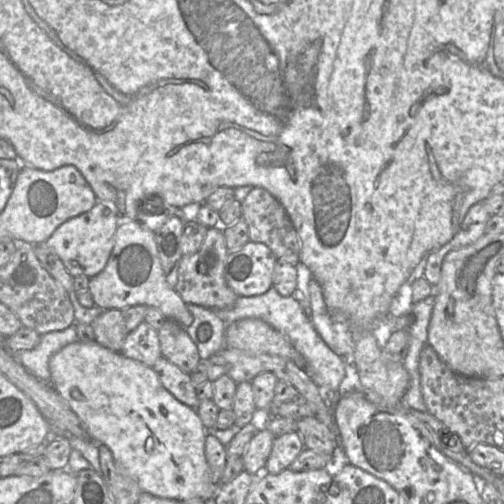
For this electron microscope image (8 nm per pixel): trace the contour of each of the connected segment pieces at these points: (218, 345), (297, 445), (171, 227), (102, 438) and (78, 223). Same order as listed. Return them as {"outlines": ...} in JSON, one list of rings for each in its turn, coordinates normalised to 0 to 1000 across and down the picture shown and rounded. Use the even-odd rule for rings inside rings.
{"outlines":[[[[542,567],[518,585],[472,587],[466,603],[452,613],[419,615],[389,603],[371,603],[371,609],[383,625],[385,635],[369,651],[369,657],[389,683],[399,714],[413,712],[448,688],[446,655],[450,641],[484,631],[510,631],[532,641],[575,675],[583,690],[603,708],[607,738],[641,778],[669,778],[677,758],[685,750],[687,716],[665,702],[641,677],[625,655],[617,635],[603,621],[593,597],[583,587],[556,585]],[[403,641],[413,641],[421,649],[421,665],[409,679],[395,677],[391,667],[393,651]]],[[[589,855],[546,867],[526,933],[536,940],[554,940],[575,927],[603,889],[601,871]]],[[[337,427],[331,438],[312,458],[306,458],[321,532],[341,571],[347,571],[351,563],[355,524],[363,508],[359,500],[363,452],[365,437]]],[[[155,675],[153,679],[129,687],[99,710],[97,734],[101,742],[99,762],[153,821],[177,861],[177,871],[192,881],[210,883],[222,897],[228,917],[250,940],[272,956],[282,976],[353,994],[369,994],[383,988],[399,988],[409,994],[425,986],[429,966],[419,954],[417,931],[407,907],[411,853],[393,825],[389,810],[375,808],[349,792],[347,786],[321,764],[313,742],[302,728],[252,710],[240,702],[240,698],[220,696],[194,683],[190,677],[167,681]]],[[[192,393],[183,415],[121,444],[89,484],[113,504],[145,552],[161,546],[183,552],[212,524],[228,484],[232,450],[234,429],[220,417],[220,407]]]]}

